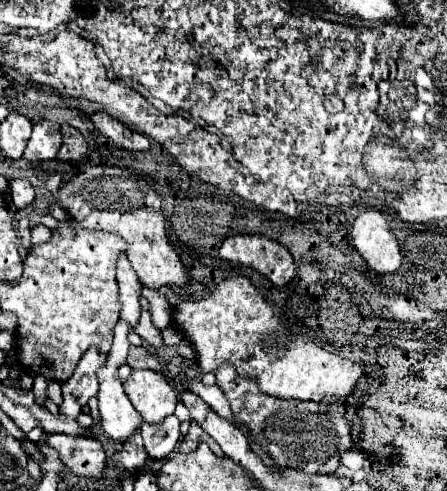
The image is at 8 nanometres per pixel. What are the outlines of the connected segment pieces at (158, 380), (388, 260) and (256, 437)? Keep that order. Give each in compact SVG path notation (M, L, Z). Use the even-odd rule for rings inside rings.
M133 370L123 384L125 394L145 422L161 422L175 412L177 390L155 370Z
M375 210L363 212L351 228L351 238L357 252L379 274L393 274L401 266L399 244L387 222L375 216Z
M223 364L215 372L217 386L223 390L231 404L233 420L247 426L251 440L259 444L277 466L301 468L307 474L331 474L339 466L339 454L351 448L349 422L339 412L321 410L317 402L283 402L273 396L265 396L255 380L241 378L233 366ZM335 454L335 456L319 456Z

